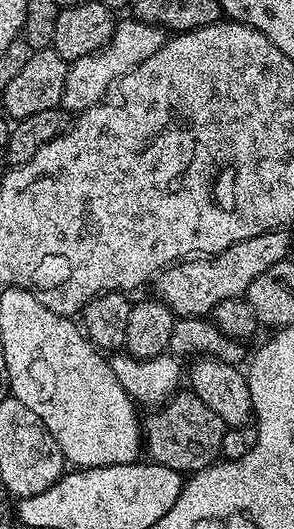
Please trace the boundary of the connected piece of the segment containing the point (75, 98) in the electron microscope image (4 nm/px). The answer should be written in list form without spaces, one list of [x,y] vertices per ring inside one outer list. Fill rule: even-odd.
[[[134,17],[126,18],[120,18],[116,22],[113,37],[105,44],[102,51],[77,57],[68,62],[65,89],[59,102],[63,110],[78,113],[104,102],[112,94],[115,84],[120,79],[124,79],[133,69],[137,69],[141,61],[153,57],[153,53],[157,53],[157,49],[161,49],[161,45],[167,42],[169,35],[164,28]]]

